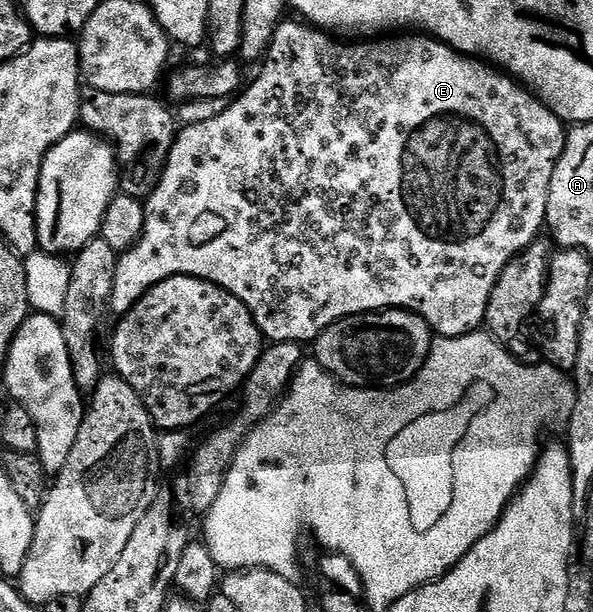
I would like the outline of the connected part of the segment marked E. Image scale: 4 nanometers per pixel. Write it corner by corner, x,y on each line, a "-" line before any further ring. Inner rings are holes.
283,21
277,26
277,31
273,34
273,40
268,52
260,64
262,67
261,72
257,75
257,80
251,85
249,83
229,103
234,102
226,111
221,111
218,115
203,120
202,123
193,123
190,127
182,126
178,130
177,140
171,145
171,153
165,163
165,172
161,175
159,185
151,192
149,198
144,200
145,224
143,225
143,233
135,246
118,258
117,268
115,269
115,289
111,291
111,301
109,303
110,312
117,317
126,315
155,285
159,285
176,275
193,275
196,279
206,279
209,283
219,285
223,290
228,291
230,295
239,297
239,301
243,301
243,305
247,305
247,309
253,314
253,320
257,322
258,329
261,330
262,336
269,343
291,341
292,343
309,345
317,340
330,325
338,323
340,319
349,319
352,315
367,315
375,311
392,311
394,309
414,311
417,315
422,315
429,322
434,332
443,339
454,339
460,335
474,334
484,324
487,301
491,297
503,269
521,251
526,251
542,234
543,228
546,226
545,214
547,213
549,186
551,185
551,177
557,168
559,157
565,148
566,124
562,123
561,118
550,107
545,106
532,91
526,89
518,80
510,77
506,72
476,57
460,55
452,47
448,47
446,43
440,43
437,39
426,37
424,34
405,33
402,34
405,35
402,39
381,37
376,41
342,41
340,38
334,37
330,32
323,31
320,27
312,26
304,21
289,22

